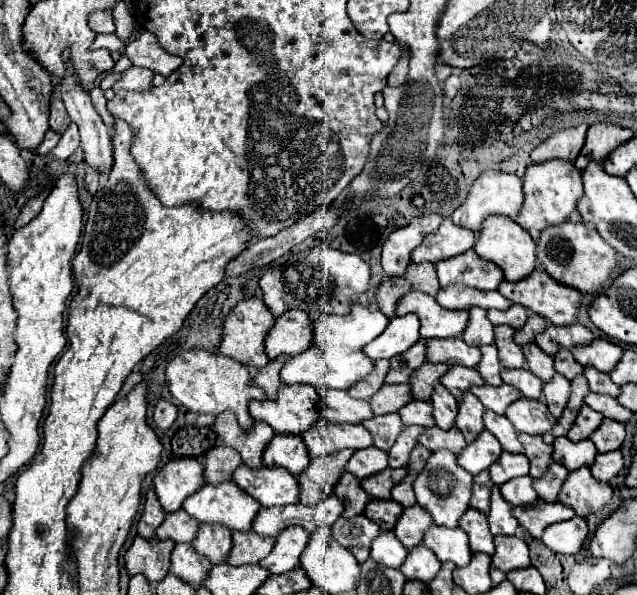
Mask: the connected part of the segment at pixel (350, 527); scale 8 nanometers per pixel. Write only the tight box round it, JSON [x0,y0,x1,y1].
[332,515,379,563]

